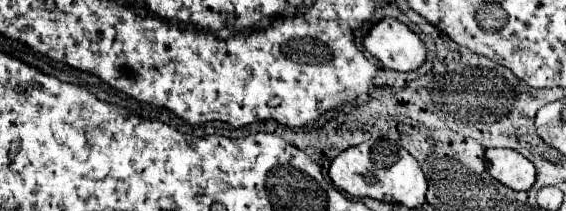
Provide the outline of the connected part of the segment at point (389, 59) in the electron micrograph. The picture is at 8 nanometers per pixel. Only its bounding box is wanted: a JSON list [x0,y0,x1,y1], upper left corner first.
[363,17,427,71]

